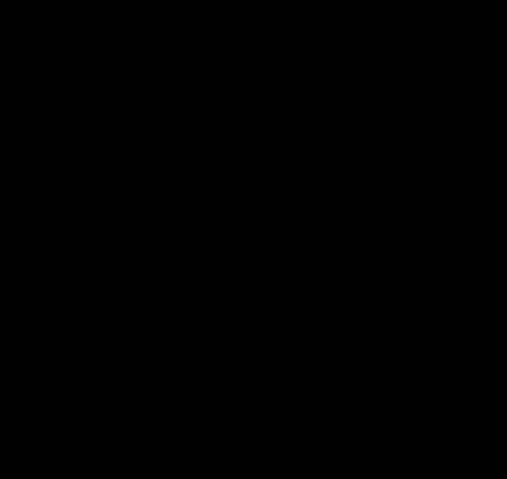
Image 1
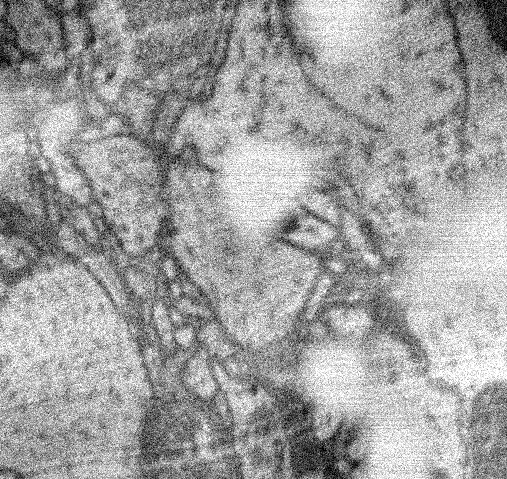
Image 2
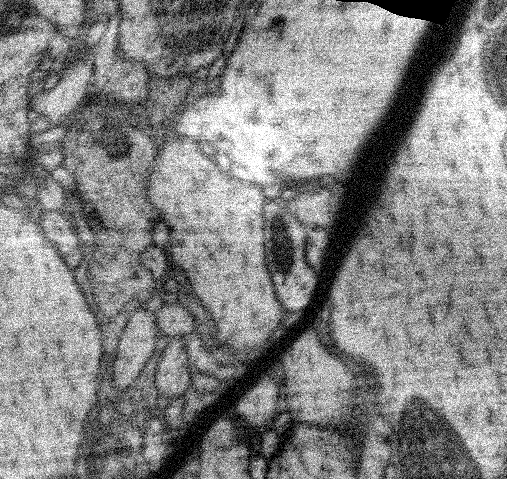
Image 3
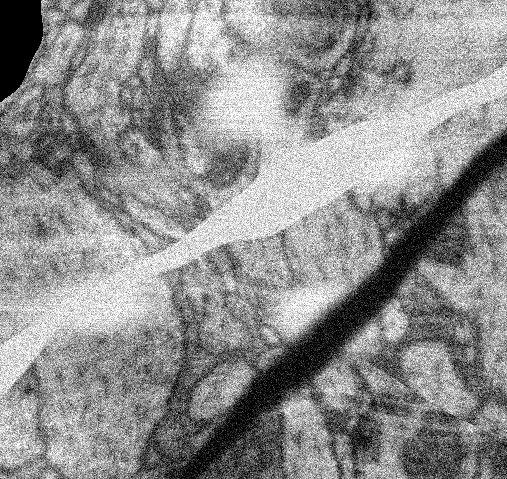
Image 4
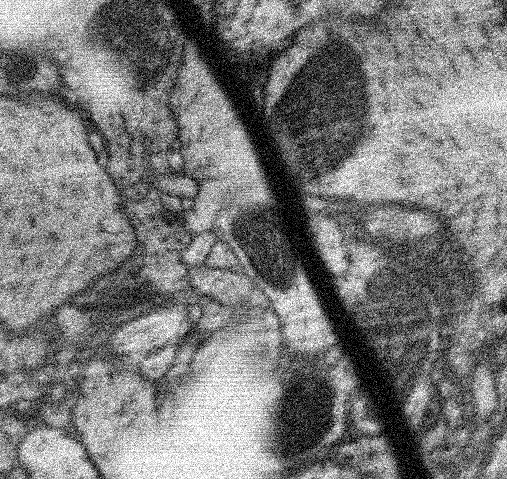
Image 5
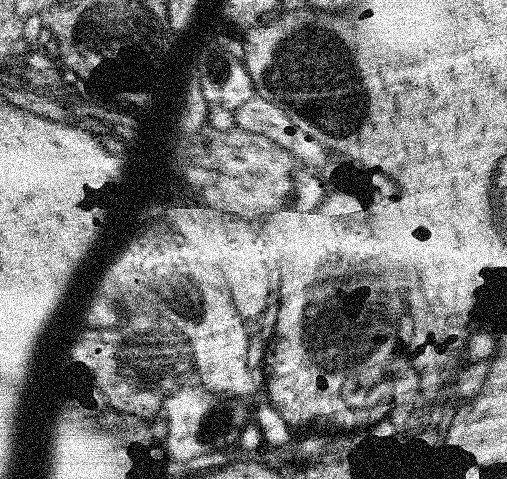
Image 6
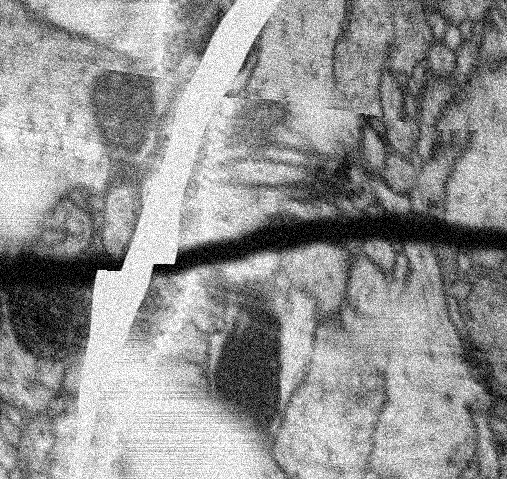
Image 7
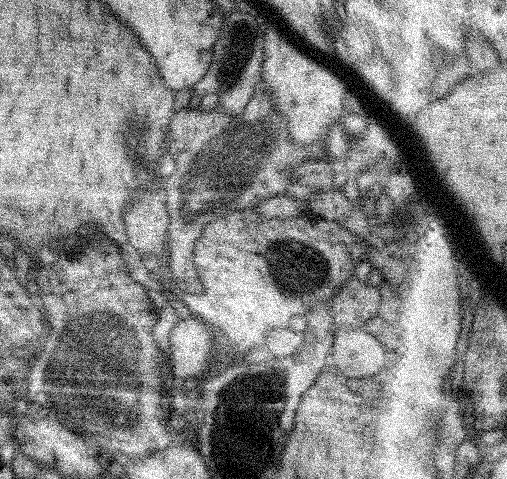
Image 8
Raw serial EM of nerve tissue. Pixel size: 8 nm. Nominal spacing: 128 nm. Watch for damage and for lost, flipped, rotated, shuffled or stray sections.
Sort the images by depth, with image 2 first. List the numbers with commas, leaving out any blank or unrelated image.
2, 3, 4, 6, 5, 7, 8

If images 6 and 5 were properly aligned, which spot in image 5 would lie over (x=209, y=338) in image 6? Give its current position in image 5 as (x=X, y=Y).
(x=304, y=323)

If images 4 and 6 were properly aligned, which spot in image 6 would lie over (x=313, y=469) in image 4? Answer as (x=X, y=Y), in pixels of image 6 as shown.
(x=230, y=389)

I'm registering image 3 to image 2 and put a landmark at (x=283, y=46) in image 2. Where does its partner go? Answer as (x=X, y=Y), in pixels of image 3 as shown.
(x=302, y=52)

